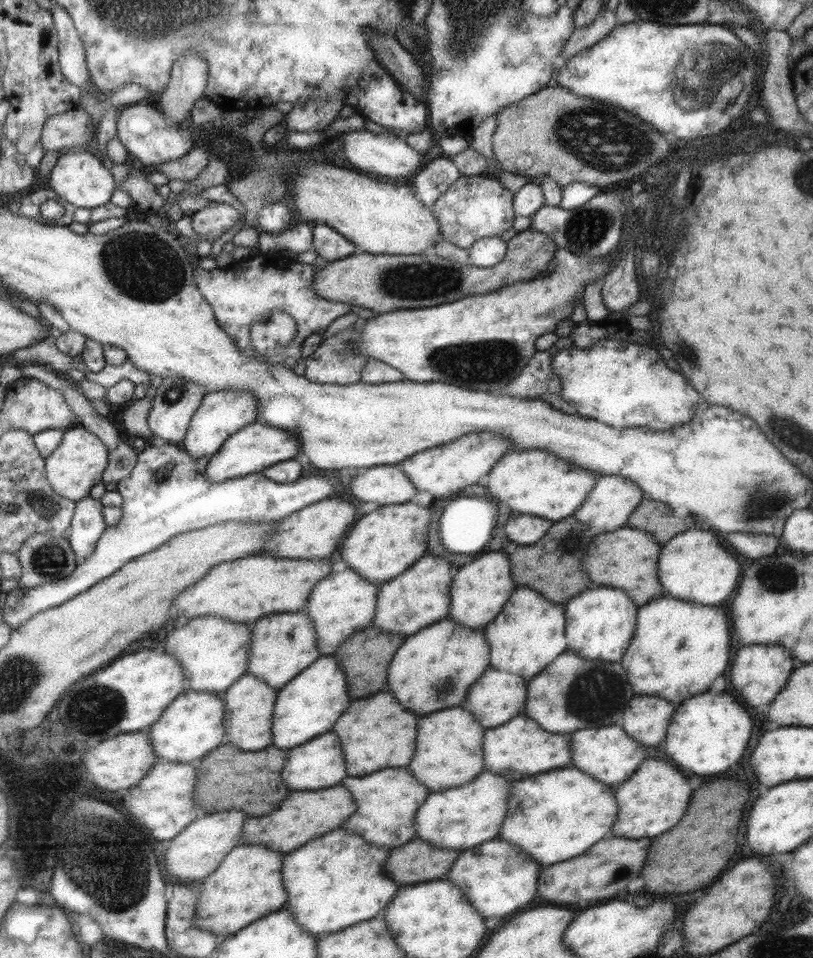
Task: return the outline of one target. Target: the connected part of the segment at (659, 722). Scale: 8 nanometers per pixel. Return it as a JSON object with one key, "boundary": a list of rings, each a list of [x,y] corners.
{"boundary":[[[634,695],[622,715],[622,728],[641,746],[663,744],[676,705],[662,696]]]}

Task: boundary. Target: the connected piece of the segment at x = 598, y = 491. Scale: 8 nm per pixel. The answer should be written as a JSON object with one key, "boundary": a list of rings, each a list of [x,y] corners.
{"boundary":[[[597,475],[594,489],[591,490],[590,495],[580,505],[580,508],[574,512],[573,518],[580,520],[582,524],[586,524],[586,526],[590,526],[590,528],[594,528],[600,533],[624,528],[627,526],[627,522],[634,513],[635,508],[645,498],[642,494],[638,486],[630,484],[630,480],[624,478],[624,476]]]}

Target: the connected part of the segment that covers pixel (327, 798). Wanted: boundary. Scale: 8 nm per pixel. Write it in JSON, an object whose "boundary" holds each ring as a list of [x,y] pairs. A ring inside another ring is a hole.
{"boundary":[[[334,786],[318,792],[290,792],[286,804],[268,816],[248,818],[244,822],[242,838],[248,844],[264,844],[282,854],[291,853],[312,838],[318,838],[334,828],[338,828],[350,814],[354,814],[354,800],[342,786]],[[318,834],[318,836],[316,836]]]}

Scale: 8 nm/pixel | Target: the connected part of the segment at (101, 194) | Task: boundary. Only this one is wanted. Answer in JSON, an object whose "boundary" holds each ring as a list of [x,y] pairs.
{"boundary":[[[74,150],[58,158],[52,168],[48,186],[66,202],[78,208],[98,208],[110,200],[114,194],[116,182],[110,169],[104,167],[102,159],[93,156],[85,150]]]}

